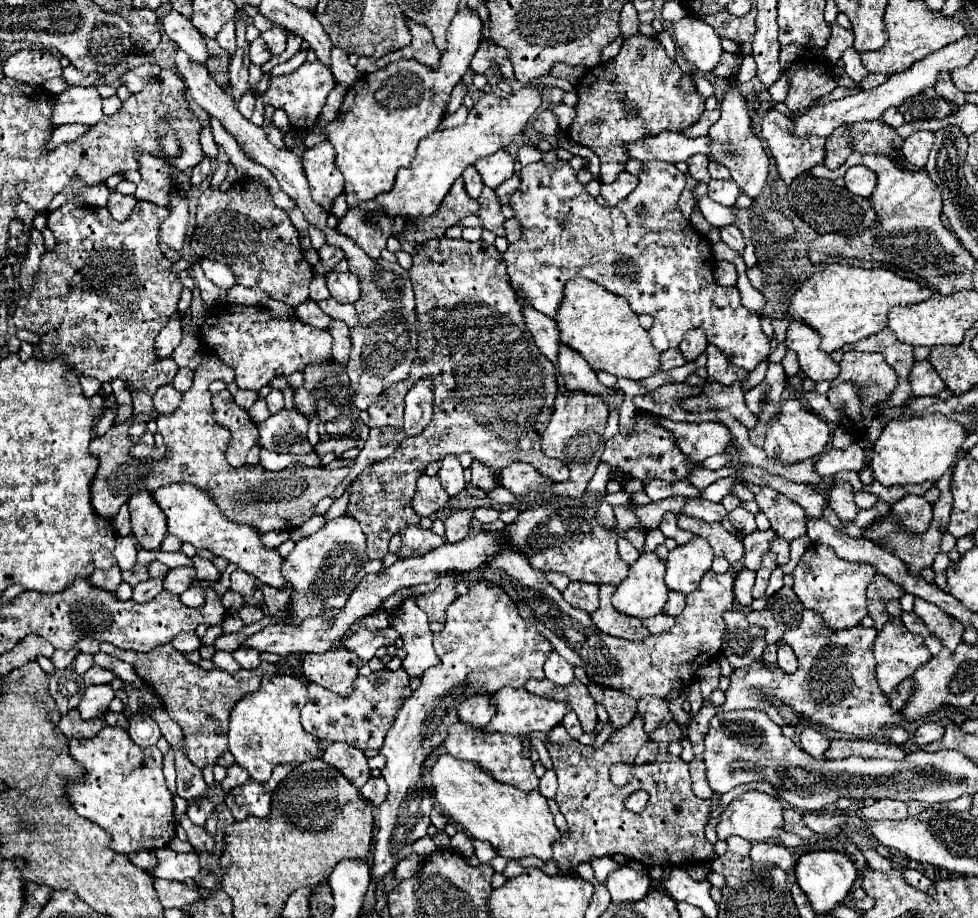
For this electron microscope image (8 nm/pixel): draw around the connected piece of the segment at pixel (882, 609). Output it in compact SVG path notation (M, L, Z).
M868 600L868 614L874 618L874 622L876 622L876 630L882 628L882 624L888 620L886 604L884 604L882 600Z

